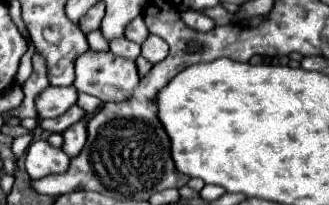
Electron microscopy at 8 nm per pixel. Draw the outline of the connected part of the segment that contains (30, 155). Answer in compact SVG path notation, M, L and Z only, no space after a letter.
M46 140L32 142L26 152L26 172L34 180L44 178L48 174L60 174L68 170L68 164L68 156L60 148L50 146Z

